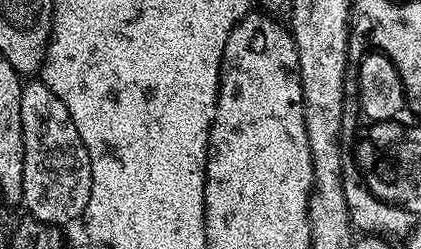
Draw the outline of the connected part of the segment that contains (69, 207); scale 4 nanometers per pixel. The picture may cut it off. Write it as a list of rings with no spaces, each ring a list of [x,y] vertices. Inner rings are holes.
[[[41,80],[28,81],[23,87],[21,98],[23,168],[22,168],[22,207],[32,219],[46,224],[64,226],[70,220],[78,221],[87,209],[91,193],[91,163],[73,126],[73,118],[53,94],[50,87]]]

